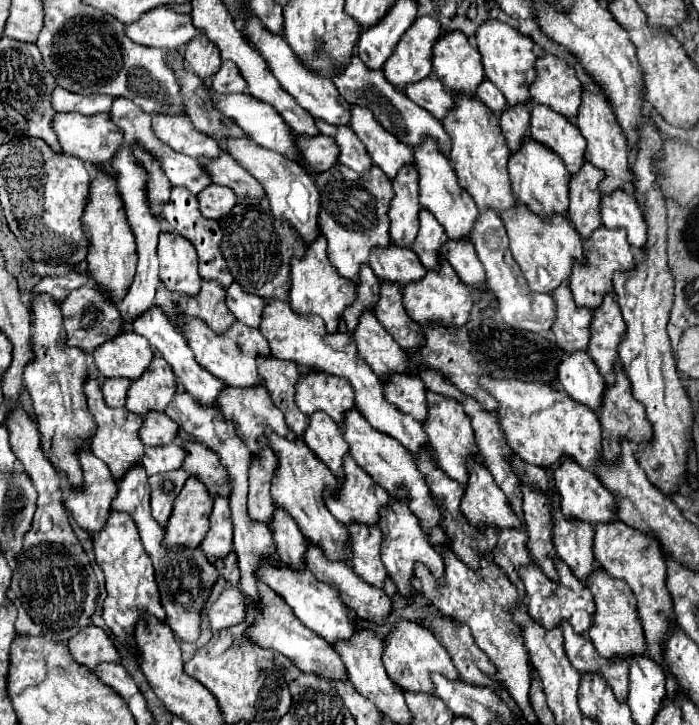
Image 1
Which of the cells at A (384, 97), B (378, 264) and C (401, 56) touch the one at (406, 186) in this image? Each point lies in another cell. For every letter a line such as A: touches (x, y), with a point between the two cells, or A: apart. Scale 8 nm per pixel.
A: apart
B: touches (400, 245)
C: apart

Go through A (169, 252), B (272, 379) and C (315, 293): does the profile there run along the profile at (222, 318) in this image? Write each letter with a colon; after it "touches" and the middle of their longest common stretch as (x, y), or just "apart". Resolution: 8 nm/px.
A: touches (190, 295)
B: apart
C: apart

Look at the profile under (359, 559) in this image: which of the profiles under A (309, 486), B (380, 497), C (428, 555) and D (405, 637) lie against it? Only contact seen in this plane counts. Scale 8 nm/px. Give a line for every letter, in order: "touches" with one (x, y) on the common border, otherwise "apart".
A: touches (347, 546)
B: touches (361, 523)
C: touches (380, 551)
D: apart

